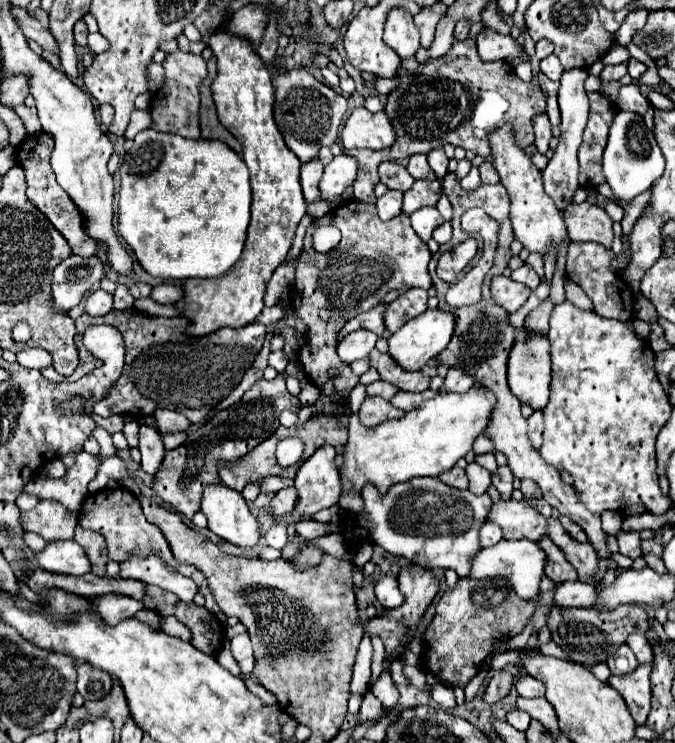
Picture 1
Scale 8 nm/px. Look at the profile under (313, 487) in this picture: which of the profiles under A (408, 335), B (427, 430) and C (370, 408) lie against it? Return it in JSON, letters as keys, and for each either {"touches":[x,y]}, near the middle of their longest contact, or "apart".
{"A":"apart","B":{"touches":[340,480]},"C":"apart"}

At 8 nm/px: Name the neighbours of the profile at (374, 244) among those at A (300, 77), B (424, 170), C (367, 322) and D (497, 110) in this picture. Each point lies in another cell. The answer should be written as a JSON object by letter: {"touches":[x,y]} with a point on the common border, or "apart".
{"A":"apart","B":"apart","C":{"touches":[357,315]},"D":{"touches":[362,201]}}

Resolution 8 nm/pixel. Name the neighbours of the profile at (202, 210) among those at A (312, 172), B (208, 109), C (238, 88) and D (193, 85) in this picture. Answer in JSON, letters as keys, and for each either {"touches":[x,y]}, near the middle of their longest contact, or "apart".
{"A":"apart","B":{"touches":[224,144]},"C":{"touches":[246,230]},"D":{"touches":[175,134]}}

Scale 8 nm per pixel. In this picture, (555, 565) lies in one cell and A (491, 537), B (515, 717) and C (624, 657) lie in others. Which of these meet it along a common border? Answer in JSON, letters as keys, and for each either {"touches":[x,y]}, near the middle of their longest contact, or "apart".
{"A":"apart","B":"apart","C":"apart"}

